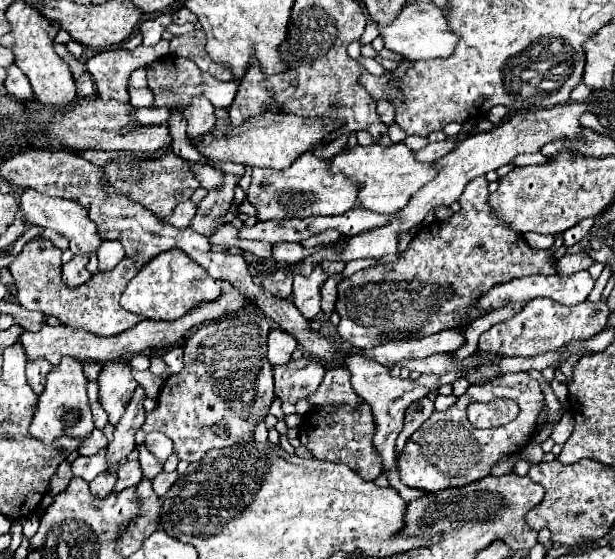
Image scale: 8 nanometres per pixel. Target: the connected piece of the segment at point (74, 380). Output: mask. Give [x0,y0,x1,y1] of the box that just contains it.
[30,357,94,445]

